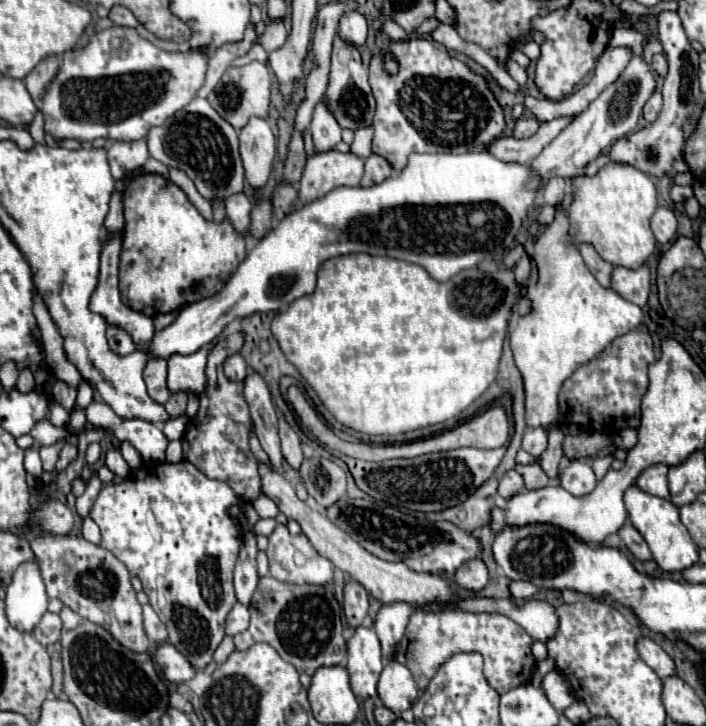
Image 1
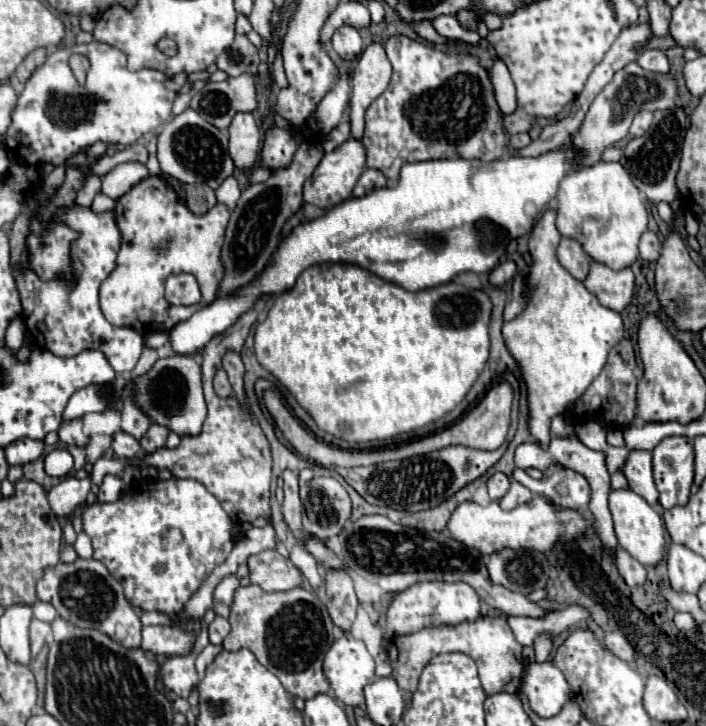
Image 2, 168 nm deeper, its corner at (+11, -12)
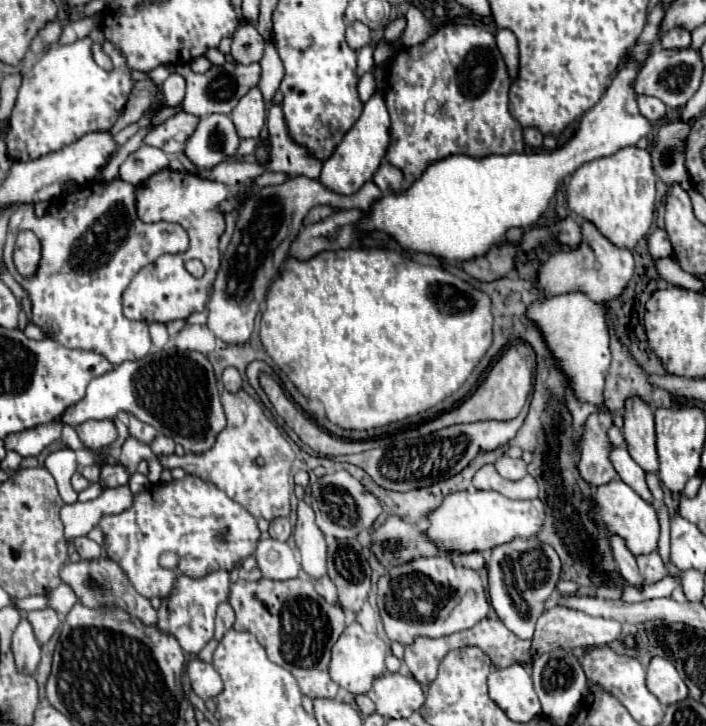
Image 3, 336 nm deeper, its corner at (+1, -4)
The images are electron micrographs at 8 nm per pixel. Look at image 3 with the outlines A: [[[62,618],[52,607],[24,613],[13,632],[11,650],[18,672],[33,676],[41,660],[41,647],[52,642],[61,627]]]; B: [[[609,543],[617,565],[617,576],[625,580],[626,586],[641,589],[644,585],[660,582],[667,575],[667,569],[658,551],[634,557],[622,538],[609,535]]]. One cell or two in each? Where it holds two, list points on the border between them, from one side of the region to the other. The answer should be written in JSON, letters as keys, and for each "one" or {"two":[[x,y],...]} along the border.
{"A":{"two":[[24,615],[33,635],[41,646]]},"B":{"two":[[636,557],[636,565],[645,584]]}}

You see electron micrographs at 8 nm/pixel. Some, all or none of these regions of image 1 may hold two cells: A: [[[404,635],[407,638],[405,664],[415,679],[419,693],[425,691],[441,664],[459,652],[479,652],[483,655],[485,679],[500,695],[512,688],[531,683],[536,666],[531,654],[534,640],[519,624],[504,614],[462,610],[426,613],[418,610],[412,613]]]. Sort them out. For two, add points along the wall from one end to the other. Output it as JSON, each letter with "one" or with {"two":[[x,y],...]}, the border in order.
{"A":"one"}

